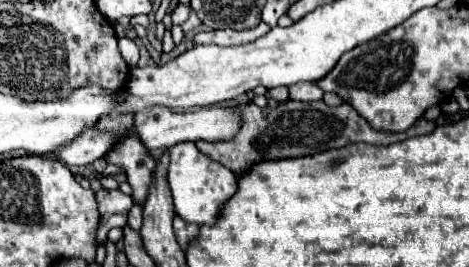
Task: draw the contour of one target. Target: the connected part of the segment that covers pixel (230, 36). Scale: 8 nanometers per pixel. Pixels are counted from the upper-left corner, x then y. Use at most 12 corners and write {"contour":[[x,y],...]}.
{"contour":[[260,23],[246,31],[208,31],[194,37],[196,45],[242,45],[266,35],[270,27]]}

